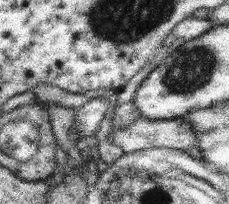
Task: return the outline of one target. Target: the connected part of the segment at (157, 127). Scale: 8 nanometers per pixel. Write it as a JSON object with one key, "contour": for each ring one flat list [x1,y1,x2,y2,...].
{"contour":[[141,117,129,128,113,129,111,141,125,153,157,147,179,150,197,148,193,124,184,118,166,120]]}

